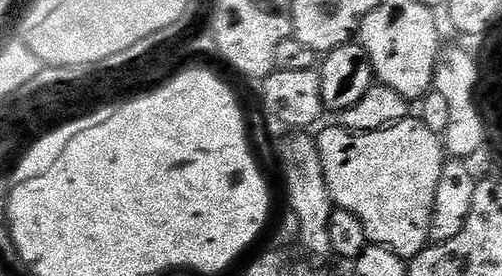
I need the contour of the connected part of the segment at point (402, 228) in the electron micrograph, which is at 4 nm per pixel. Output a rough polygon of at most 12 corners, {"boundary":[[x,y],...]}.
{"boundary":[[420,119],[316,134],[330,201],[369,245],[426,249],[443,164]]}

